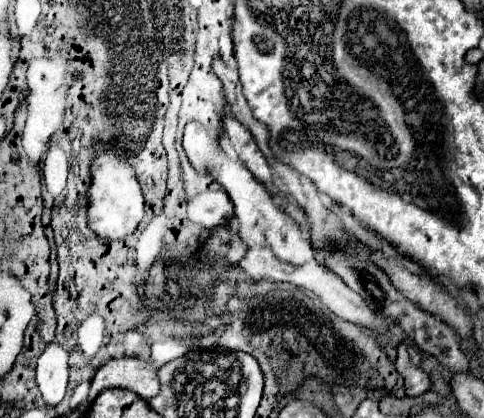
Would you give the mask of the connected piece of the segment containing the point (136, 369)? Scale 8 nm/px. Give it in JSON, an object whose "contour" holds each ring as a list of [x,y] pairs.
{"contour":[[[140,358],[110,360],[102,368],[98,368],[88,392],[88,400],[92,402],[100,392],[110,388],[126,388],[140,398],[150,400],[158,394],[156,368]]]}

